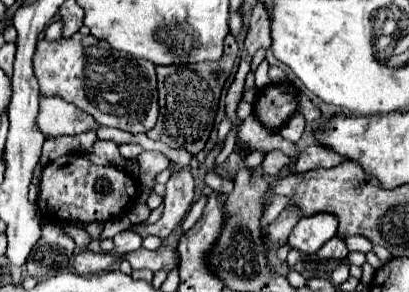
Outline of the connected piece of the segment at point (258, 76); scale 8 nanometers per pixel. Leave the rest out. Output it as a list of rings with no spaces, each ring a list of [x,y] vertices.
[[[263,60],[255,72],[255,84],[257,90],[261,91],[271,84],[271,80],[268,76],[268,71],[269,63],[267,60]]]

